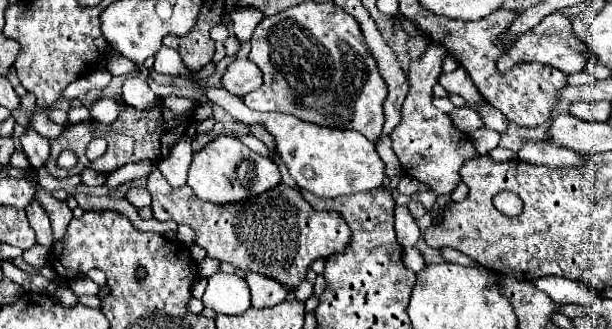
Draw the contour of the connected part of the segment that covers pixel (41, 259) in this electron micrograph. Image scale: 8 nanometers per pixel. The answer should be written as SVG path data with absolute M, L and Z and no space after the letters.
M36 244L36 246L32 246L30 250L24 252L24 260L26 260L30 266L36 266L36 268L46 266L46 264L48 264L48 256L50 256L50 250L44 248L44 246L40 246L40 244Z

